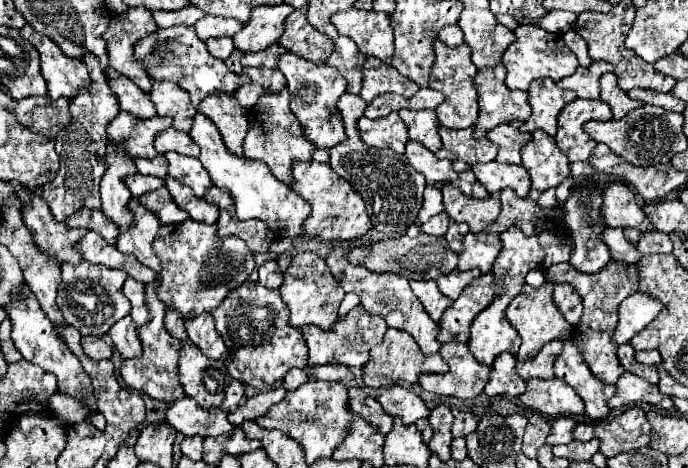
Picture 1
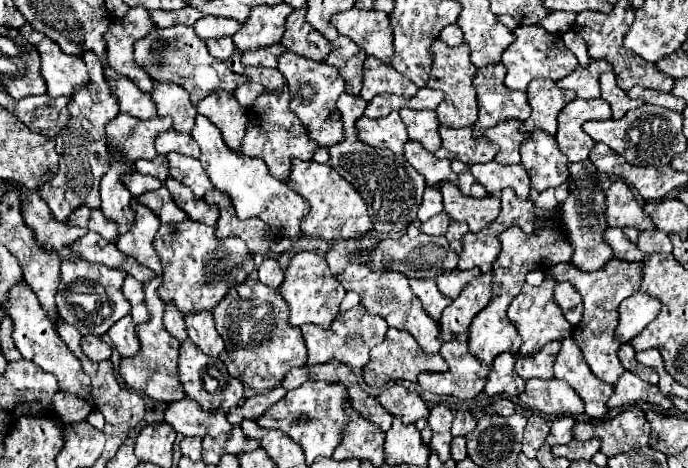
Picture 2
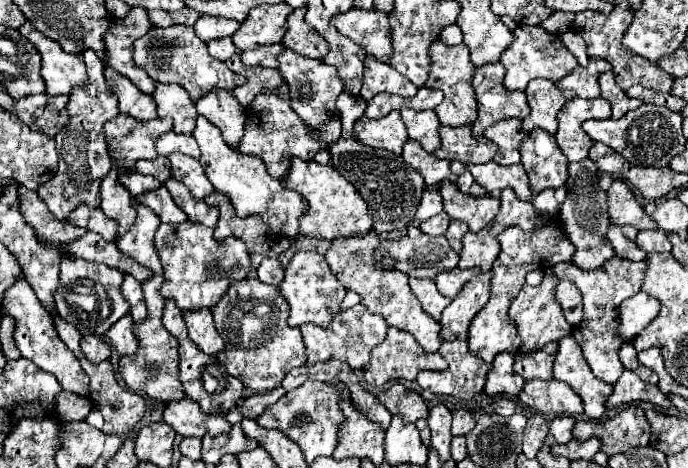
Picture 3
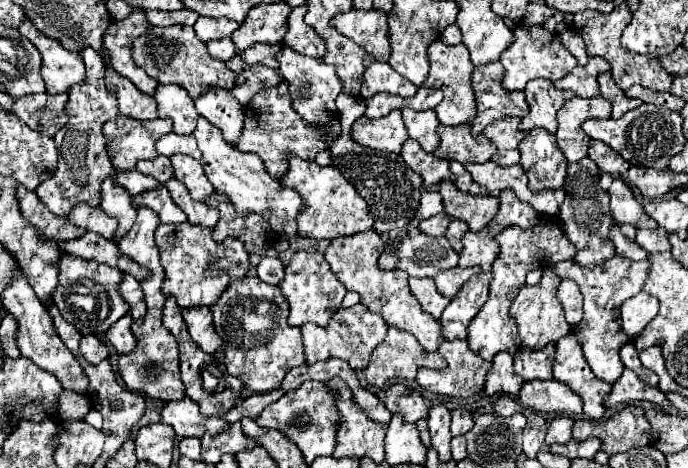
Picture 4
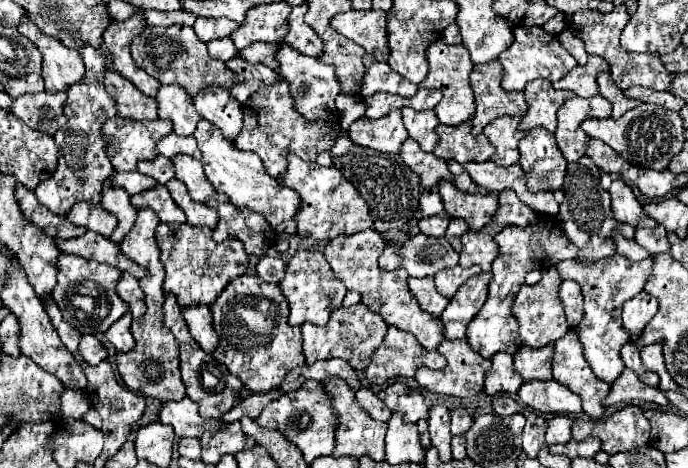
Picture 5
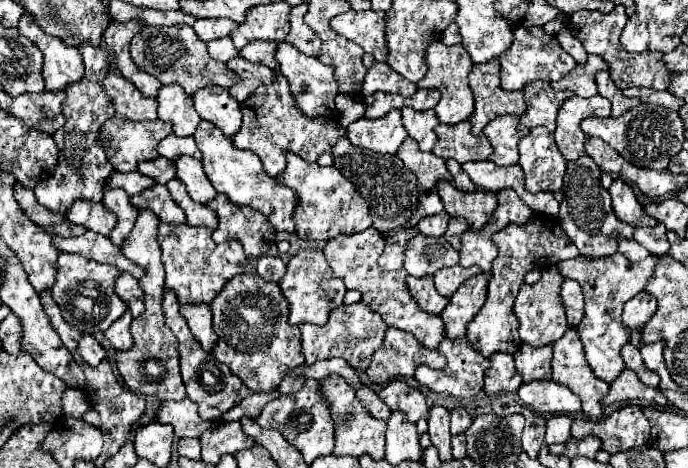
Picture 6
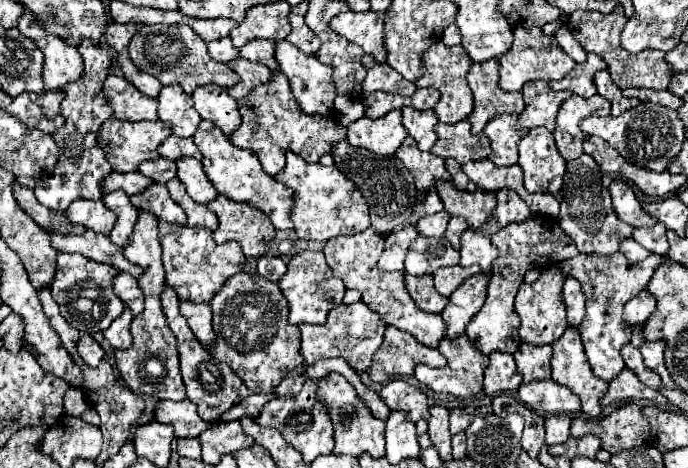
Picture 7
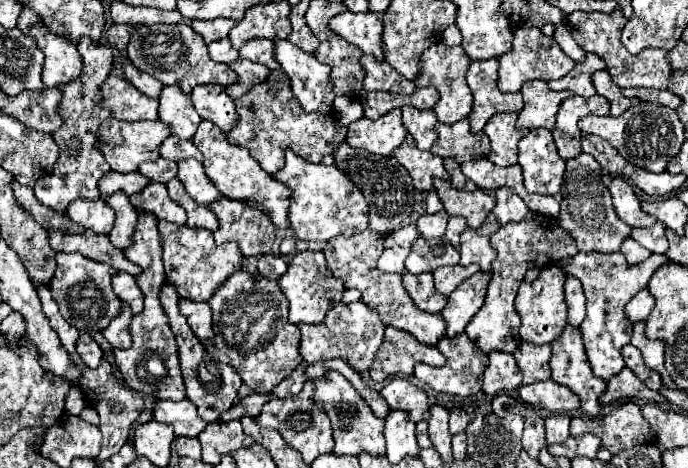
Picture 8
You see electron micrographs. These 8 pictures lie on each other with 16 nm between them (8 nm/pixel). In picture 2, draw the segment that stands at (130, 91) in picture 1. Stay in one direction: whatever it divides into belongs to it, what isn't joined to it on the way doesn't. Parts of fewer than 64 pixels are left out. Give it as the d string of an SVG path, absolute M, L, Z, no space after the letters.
M106 66L104 72L106 72L106 82L108 82L110 90L118 98L120 112L136 116L140 120L150 120L156 116L156 104L152 104L150 94L140 92L140 88L136 88L136 84L132 84L128 78L120 76L110 66Z

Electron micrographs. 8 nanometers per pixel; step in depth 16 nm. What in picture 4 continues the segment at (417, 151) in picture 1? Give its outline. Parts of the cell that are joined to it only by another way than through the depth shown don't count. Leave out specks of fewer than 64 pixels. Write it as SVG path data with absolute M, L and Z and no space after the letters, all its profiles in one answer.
M408 138L402 146L400 156L404 158L404 162L422 178L422 186L434 186L442 180L452 180L452 172L448 170L448 160L436 158L434 154L428 154L420 148L420 144L412 138Z

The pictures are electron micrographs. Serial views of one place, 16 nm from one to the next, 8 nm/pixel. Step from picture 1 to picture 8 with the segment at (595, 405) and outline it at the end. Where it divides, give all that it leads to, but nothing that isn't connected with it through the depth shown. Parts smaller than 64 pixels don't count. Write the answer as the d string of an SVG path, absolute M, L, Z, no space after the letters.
M566 326L564 334L560 334L552 344L552 356L550 356L550 368L552 368L552 380L556 380L558 384L568 386L578 398L580 398L580 408L588 414L588 416L598 416L600 412L600 394L604 392L604 380L596 378L590 370L590 364L584 356L584 344L582 344L582 336L580 330L576 326Z

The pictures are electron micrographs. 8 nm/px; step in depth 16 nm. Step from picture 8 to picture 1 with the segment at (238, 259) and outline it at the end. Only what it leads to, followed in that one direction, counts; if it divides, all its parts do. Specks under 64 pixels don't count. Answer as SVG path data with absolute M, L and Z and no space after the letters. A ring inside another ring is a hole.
M186 220L186 222L180 222L180 224L162 224L156 238L154 238L154 250L162 262L162 282L158 286L158 298L166 304L166 306L172 306L176 308L182 316L194 316L194 314L200 314L200 312L212 312L220 300L224 300L224 296L240 286L254 270L254 256L252 252L248 250L248 246L244 244L244 240L240 238L224 238L220 240L216 236L216 226L206 226L206 224L200 224L196 220ZM212 256L218 256L220 258L220 264L218 264L218 270L214 268L214 264L208 264L208 260Z

